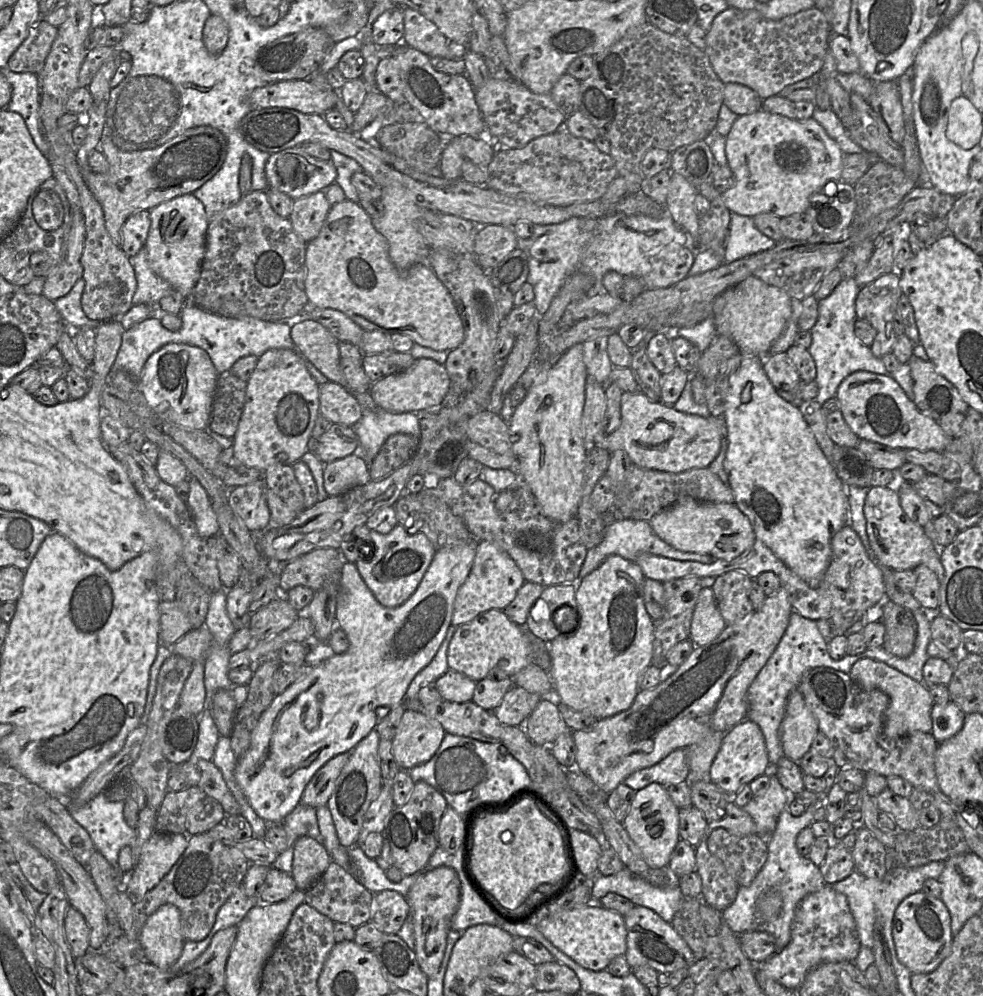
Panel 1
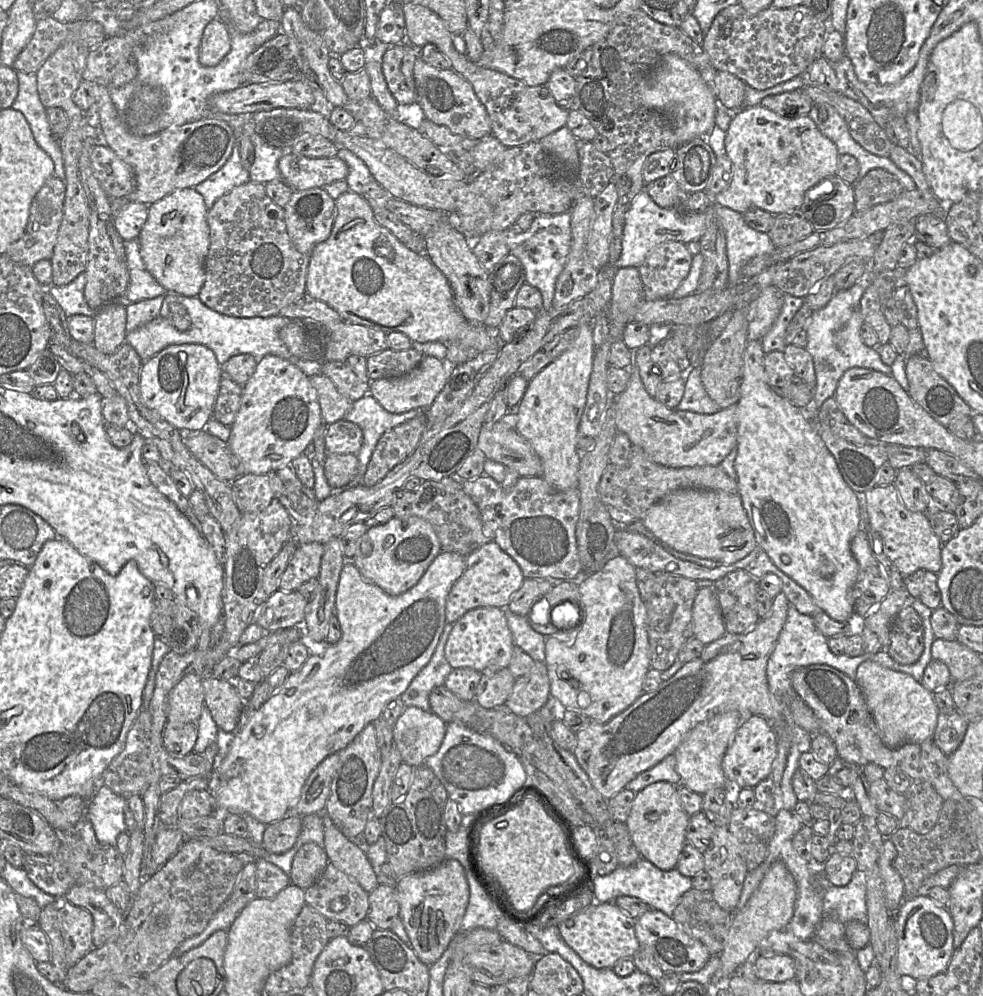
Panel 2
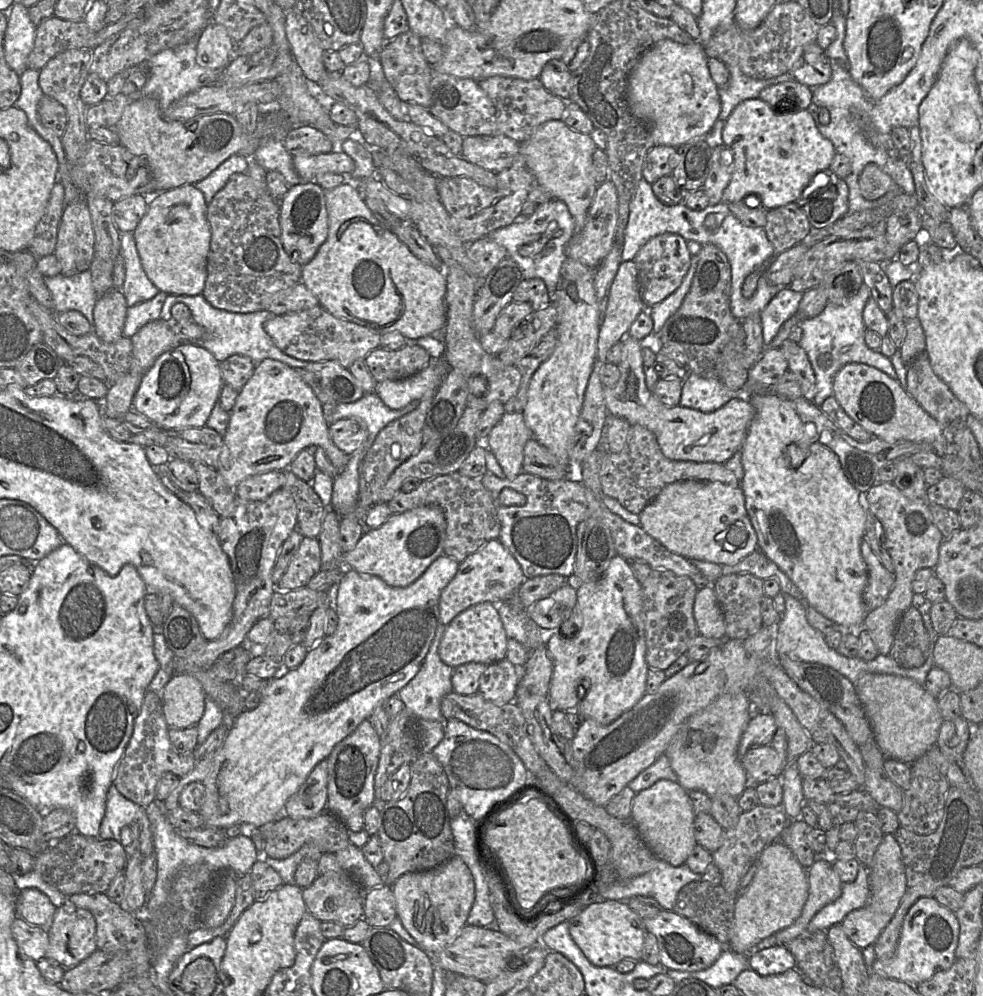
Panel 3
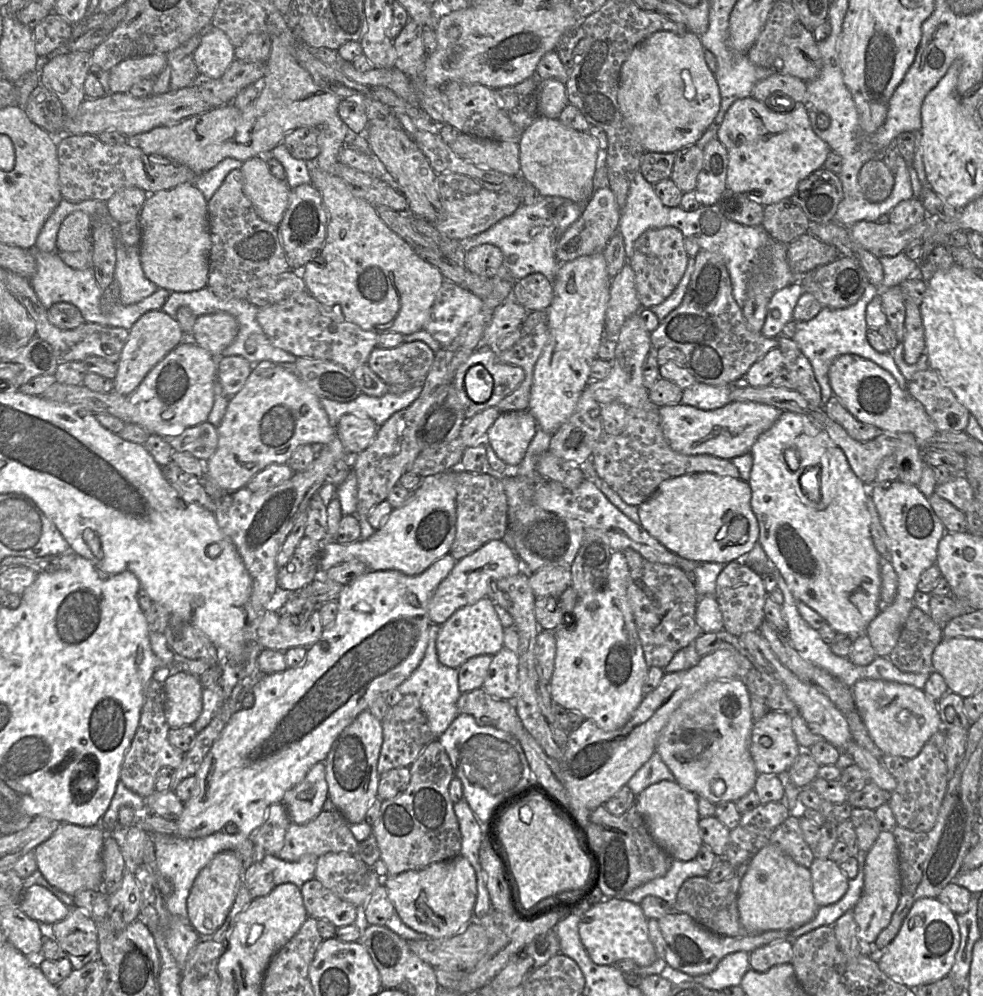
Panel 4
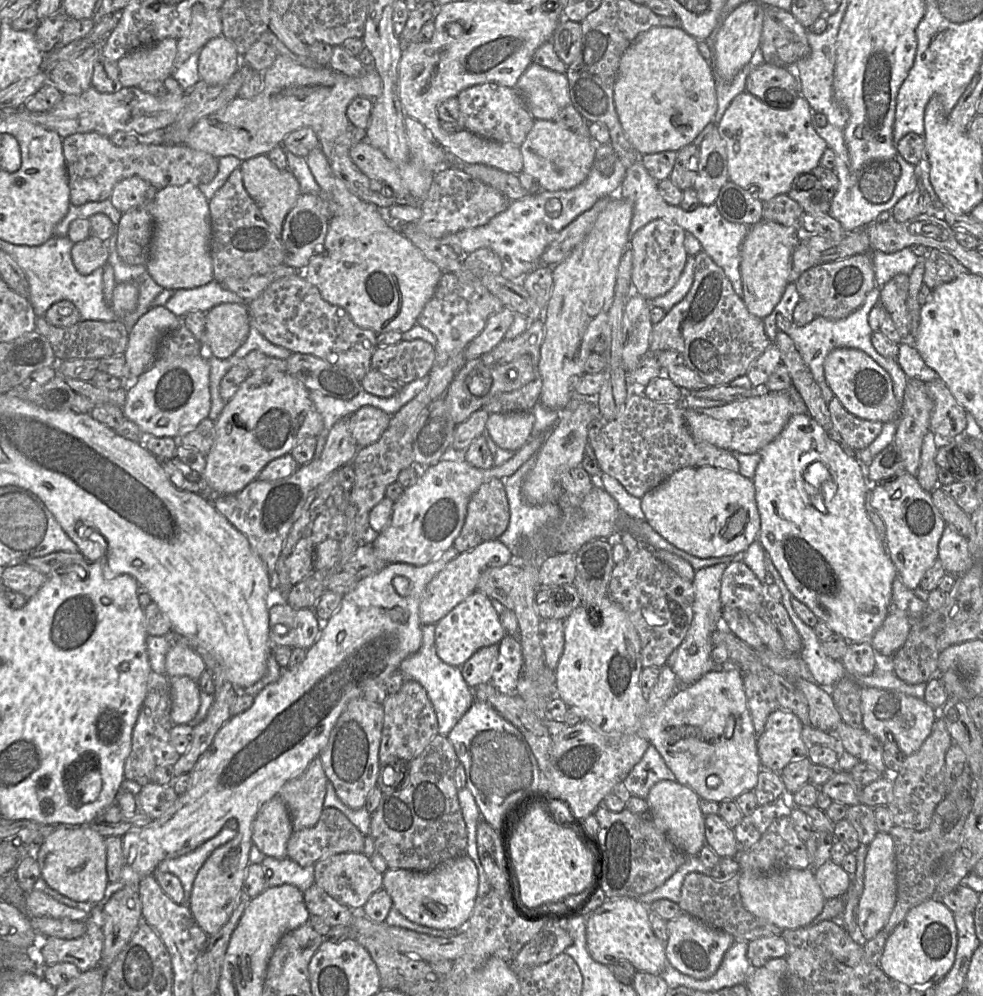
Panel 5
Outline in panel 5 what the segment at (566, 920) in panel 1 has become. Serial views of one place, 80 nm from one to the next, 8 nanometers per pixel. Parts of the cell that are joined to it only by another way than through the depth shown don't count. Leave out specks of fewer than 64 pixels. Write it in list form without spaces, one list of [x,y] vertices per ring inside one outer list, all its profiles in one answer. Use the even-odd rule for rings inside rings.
[[[635,897],[608,898],[600,907],[587,914],[586,943],[591,957],[603,965],[627,960],[637,971],[655,975],[660,975],[669,965],[665,943],[652,930],[649,907]]]

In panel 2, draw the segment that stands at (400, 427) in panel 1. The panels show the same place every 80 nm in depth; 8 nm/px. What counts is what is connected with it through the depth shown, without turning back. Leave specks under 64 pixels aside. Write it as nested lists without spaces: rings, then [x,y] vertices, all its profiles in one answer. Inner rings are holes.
[[[370,393],[352,403],[351,409],[343,420],[354,422],[361,428],[363,441],[356,454],[358,474],[354,482],[348,487],[362,484],[367,465],[382,434],[401,423],[415,418],[420,411],[423,410],[413,409],[400,414],[388,412]]]

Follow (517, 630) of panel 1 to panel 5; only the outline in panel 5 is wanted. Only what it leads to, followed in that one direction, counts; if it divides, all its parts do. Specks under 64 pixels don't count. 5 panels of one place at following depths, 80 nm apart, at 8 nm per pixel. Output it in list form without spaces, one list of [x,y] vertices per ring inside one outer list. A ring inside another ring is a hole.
[[[475,591],[436,623],[435,648],[444,663],[460,668],[479,649],[499,644],[505,635],[489,597]]]

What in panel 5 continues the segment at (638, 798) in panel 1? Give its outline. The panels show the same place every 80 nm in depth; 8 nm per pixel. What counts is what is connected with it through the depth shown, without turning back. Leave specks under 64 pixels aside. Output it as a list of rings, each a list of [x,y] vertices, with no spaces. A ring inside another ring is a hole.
[[[663,780],[656,783],[646,798],[653,820],[674,846],[687,856],[698,856],[705,840],[705,816],[700,809],[700,797],[691,788]]]

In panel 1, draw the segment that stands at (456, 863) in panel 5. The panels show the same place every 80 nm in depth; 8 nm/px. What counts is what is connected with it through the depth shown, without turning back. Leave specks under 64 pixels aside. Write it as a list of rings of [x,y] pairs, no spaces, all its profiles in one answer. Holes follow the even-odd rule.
[[[446,866],[422,871],[406,896],[414,928],[414,952],[421,970],[428,978],[435,976],[440,969],[447,935],[451,930],[451,919],[459,907],[460,896],[459,875],[453,868]]]

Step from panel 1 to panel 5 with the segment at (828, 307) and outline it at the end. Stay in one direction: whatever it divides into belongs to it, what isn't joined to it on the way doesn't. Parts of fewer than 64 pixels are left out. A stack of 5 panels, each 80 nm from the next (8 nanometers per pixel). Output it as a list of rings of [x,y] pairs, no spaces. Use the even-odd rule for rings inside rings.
[[[875,286],[874,289],[867,294],[863,304],[859,308],[853,311],[846,318],[840,320],[831,320],[821,316],[816,316],[811,322],[803,326],[798,326],[793,323],[793,321],[790,322],[785,319],[780,313],[776,316],[776,325],[778,330],[784,331],[793,340],[802,359],[809,367],[815,382],[818,384],[822,397],[826,403],[829,403],[834,396],[824,376],[824,360],[826,356],[836,348],[854,348],[868,354],[890,375],[894,395],[901,408],[908,378],[896,360],[880,355],[871,343],[871,335],[873,331],[868,324],[868,315],[871,309],[879,304],[880,291],[881,288]]]

